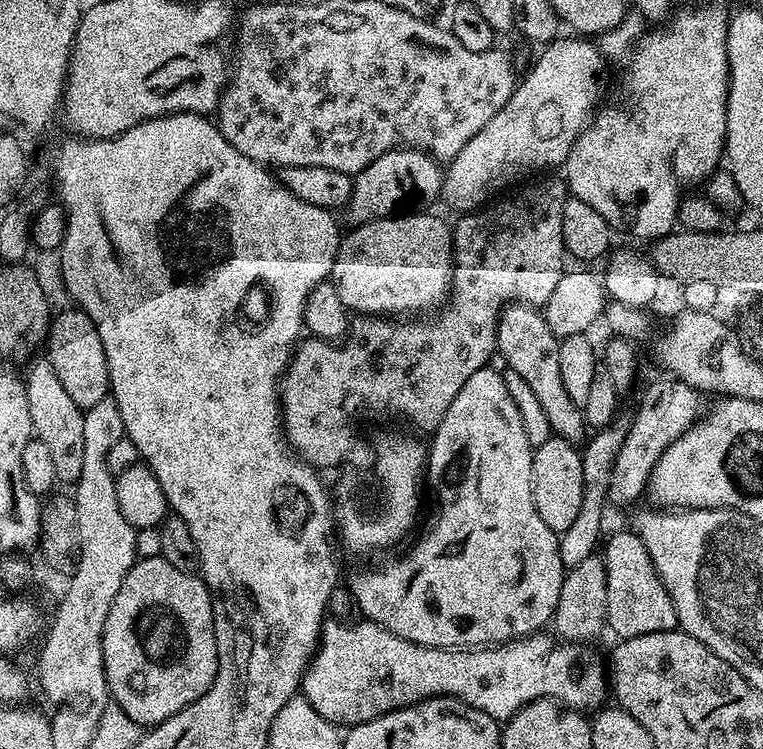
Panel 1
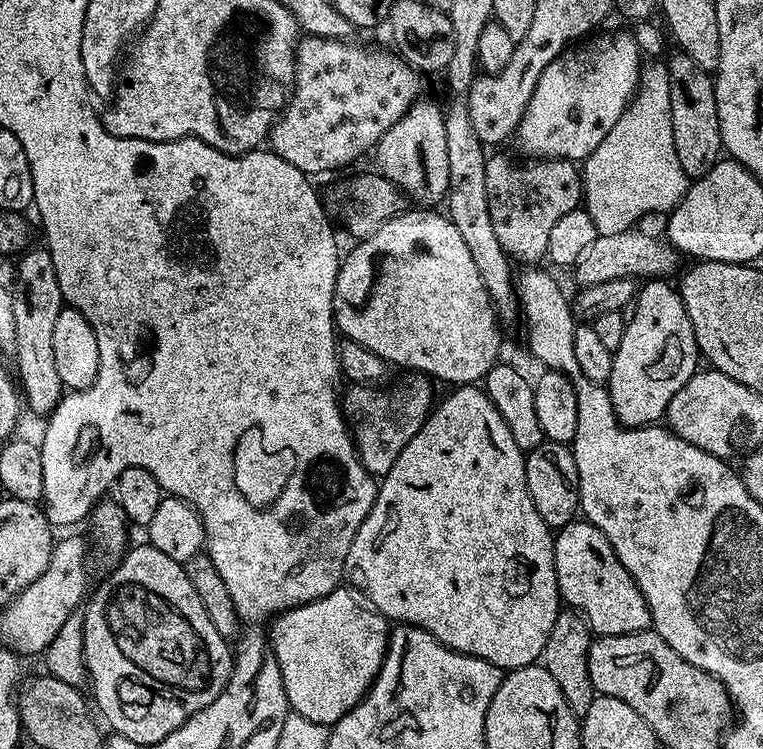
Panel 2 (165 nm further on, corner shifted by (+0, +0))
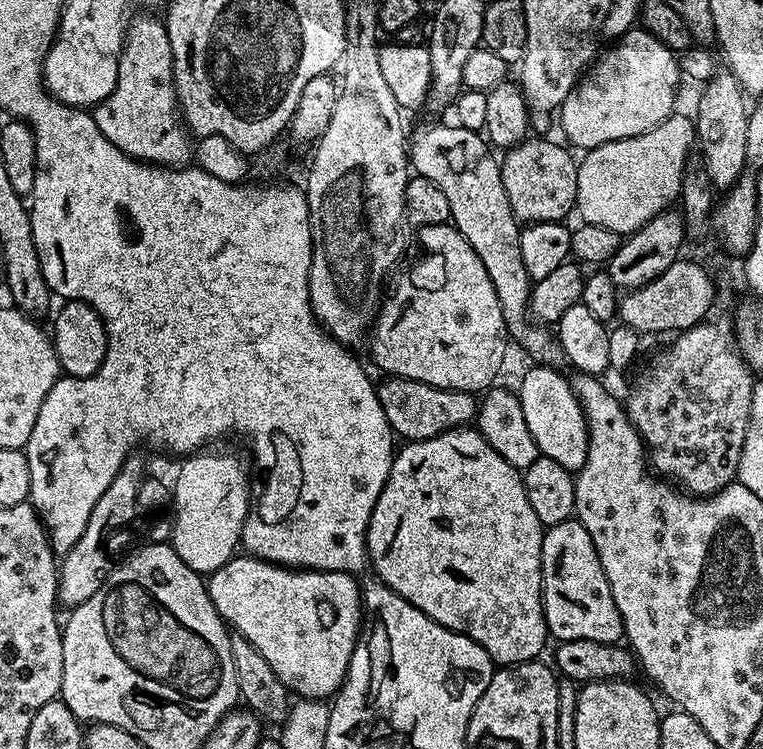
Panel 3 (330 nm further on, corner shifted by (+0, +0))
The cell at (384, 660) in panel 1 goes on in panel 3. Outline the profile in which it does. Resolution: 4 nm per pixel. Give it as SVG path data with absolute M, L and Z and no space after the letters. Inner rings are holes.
M237 554L217 572L211 573L206 583L220 617L270 662L270 670L278 674L289 693L306 700L327 701L344 685L356 639L362 631L362 588L356 580L350 572L297 570L282 564L269 564L256 556Z

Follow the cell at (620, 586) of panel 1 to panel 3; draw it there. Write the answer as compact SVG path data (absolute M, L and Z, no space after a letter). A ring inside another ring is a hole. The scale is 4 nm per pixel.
M573 518L551 525L542 538L542 574L544 575L544 617L549 633L557 641L589 640L603 644L620 644L624 640L624 623L618 606L614 606L614 594L610 594L610 582L598 562L594 542L590 534Z

